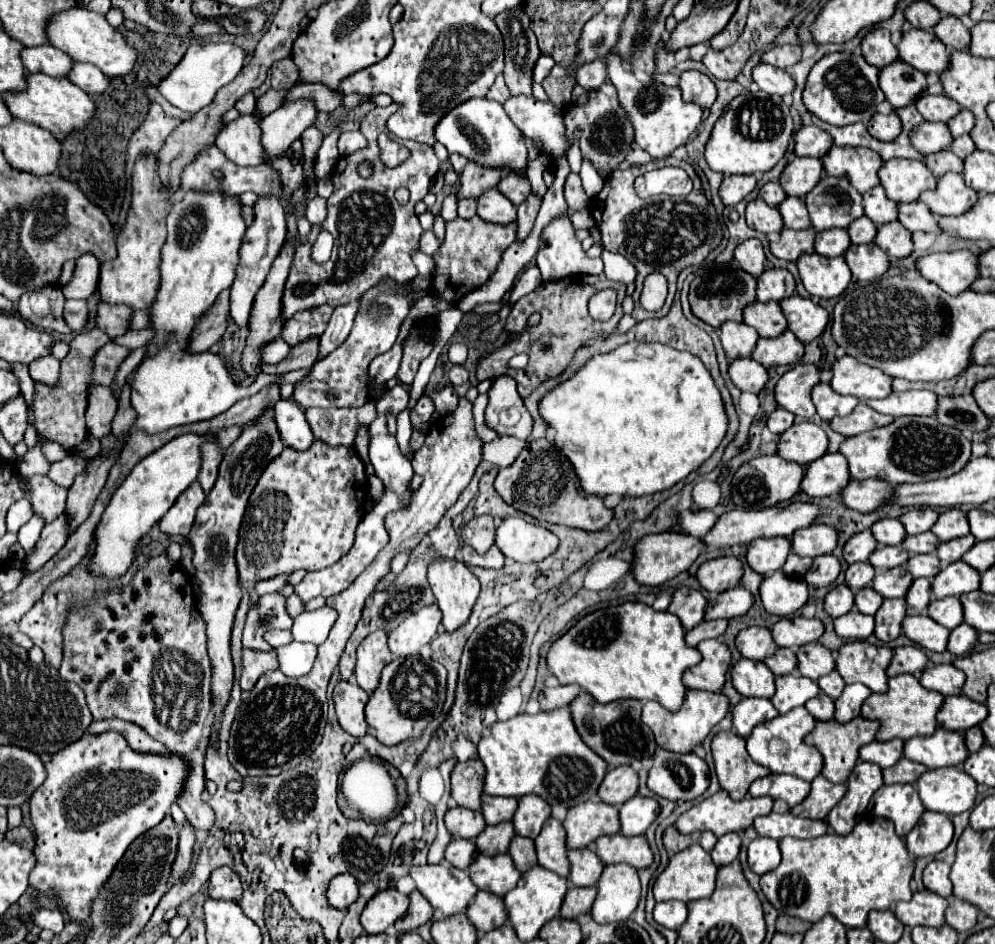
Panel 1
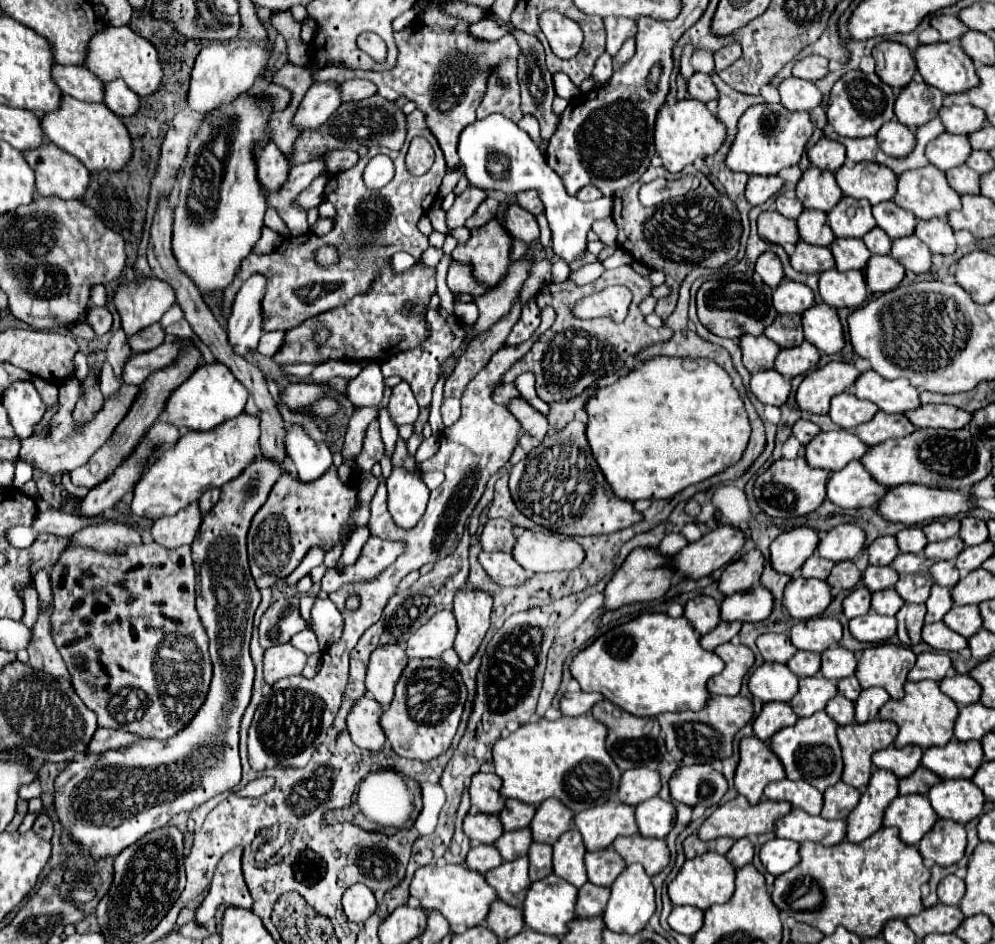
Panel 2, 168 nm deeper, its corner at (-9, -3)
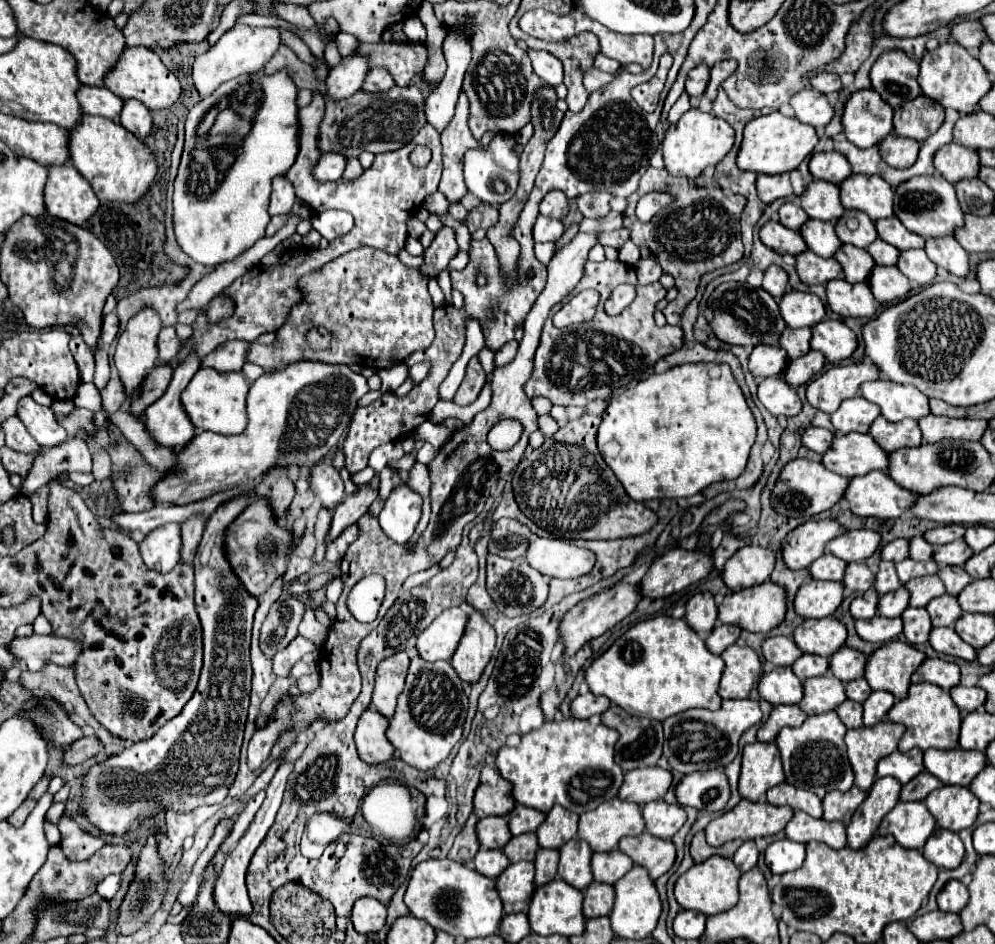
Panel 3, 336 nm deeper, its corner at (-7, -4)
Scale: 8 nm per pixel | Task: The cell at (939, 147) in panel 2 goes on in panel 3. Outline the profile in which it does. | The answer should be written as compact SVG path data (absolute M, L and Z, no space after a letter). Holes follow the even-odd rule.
M947 144L935 154L935 170L949 182L971 180L979 176L979 156L975 150L967 150L959 144Z

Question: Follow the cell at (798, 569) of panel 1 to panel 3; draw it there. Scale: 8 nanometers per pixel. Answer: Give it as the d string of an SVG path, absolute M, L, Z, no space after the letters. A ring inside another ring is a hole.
M823 554L821 558L817 558L817 562L811 564L809 572L815 580L841 580L845 574L845 566L847 562L839 560L833 554Z

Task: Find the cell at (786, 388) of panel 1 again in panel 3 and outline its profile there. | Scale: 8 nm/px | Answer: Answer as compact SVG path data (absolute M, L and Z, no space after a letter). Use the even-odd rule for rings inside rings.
M875 364L833 366L807 386L807 400L821 412L833 414L839 404L859 394L859 386L867 380L879 380Z

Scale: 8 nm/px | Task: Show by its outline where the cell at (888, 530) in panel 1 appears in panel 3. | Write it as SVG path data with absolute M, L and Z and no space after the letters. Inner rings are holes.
M923 536L911 538L911 558L917 562L933 560L933 546L929 542L925 542Z

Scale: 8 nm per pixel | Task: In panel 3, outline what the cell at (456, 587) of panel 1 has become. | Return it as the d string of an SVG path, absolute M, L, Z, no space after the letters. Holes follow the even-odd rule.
M473 610L465 634L459 642L459 648L451 660L459 678L467 684L475 684L481 678L487 662L491 660L493 650L495 650L495 630L491 624L487 624L487 620L479 610Z

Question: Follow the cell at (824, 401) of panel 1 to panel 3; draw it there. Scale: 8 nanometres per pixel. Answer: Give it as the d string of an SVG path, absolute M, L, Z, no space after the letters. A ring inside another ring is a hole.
M855 396L851 400L843 400L839 410L831 414L831 422L837 434L861 432L867 434L873 420L879 416L879 406L871 404L863 396Z

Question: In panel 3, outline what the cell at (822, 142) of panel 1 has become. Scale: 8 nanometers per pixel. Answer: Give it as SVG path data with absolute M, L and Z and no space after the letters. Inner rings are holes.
M835 150L813 154L809 160L809 172L813 174L815 180L825 180L831 184L839 184L853 174L847 158L843 158L843 154Z

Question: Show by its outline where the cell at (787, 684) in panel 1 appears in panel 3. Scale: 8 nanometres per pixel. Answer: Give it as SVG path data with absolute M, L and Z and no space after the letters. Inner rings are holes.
M831 674L807 678L803 682L803 686L805 686L805 696L799 702L799 706L809 716L835 710L847 698L845 696L845 684Z

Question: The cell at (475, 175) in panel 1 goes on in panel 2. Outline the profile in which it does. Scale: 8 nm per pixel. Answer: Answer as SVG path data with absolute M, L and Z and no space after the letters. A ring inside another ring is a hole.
M467 187L461 195L457 195L453 207L447 211L449 231L455 227L461 227L475 213L475 209L481 205L485 197L487 197L485 189L473 189L473 187Z

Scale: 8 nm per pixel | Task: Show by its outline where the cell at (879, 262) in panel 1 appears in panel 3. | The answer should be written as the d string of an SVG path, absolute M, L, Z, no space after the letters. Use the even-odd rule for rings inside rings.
M875 266L869 276L869 288L877 302L895 304L907 298L911 284L897 266Z

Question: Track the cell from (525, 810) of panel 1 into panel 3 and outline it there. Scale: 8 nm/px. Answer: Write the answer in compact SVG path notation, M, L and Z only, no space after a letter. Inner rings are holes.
M553 806L553 810L547 814L545 822L537 830L539 846L561 848L565 842L569 842L577 834L577 822L579 822L577 814L563 810L563 806Z

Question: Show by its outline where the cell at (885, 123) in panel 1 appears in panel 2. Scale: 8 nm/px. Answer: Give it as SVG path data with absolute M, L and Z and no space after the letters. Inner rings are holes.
M897 119L885 123L877 133L879 147L891 157L907 157L915 147L915 133Z

